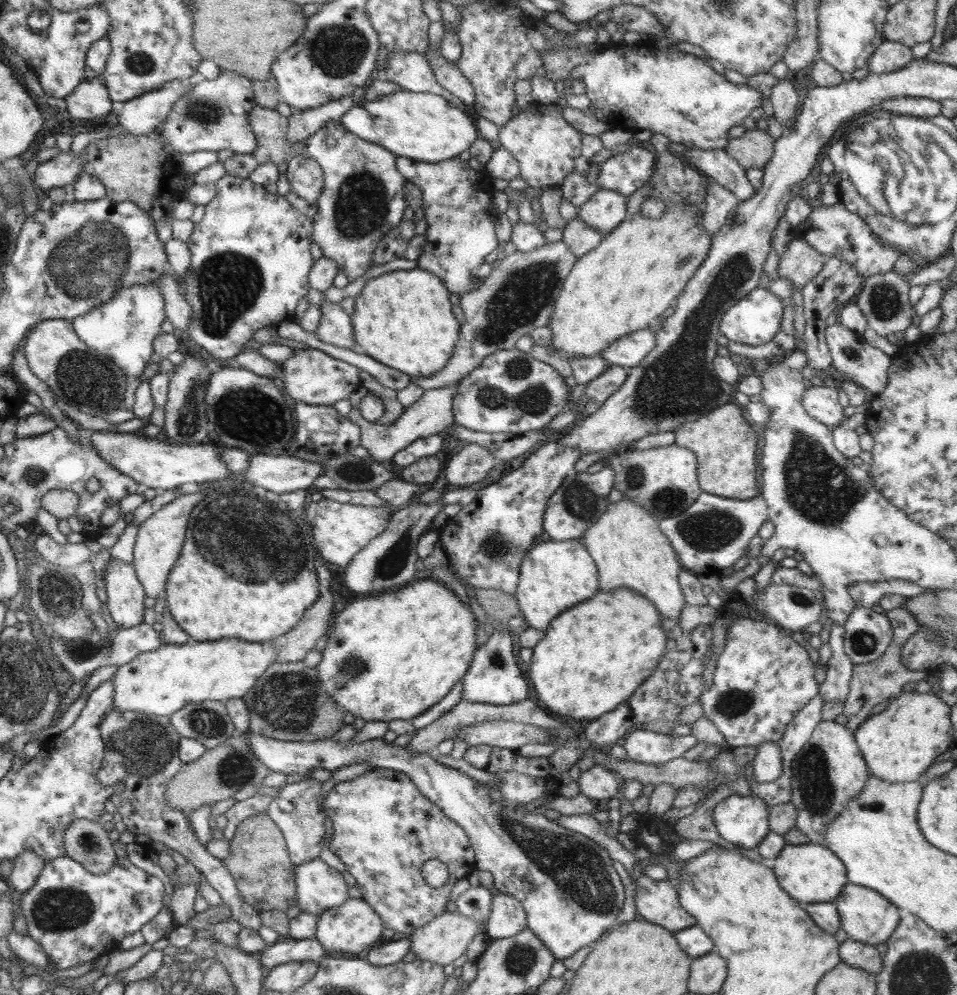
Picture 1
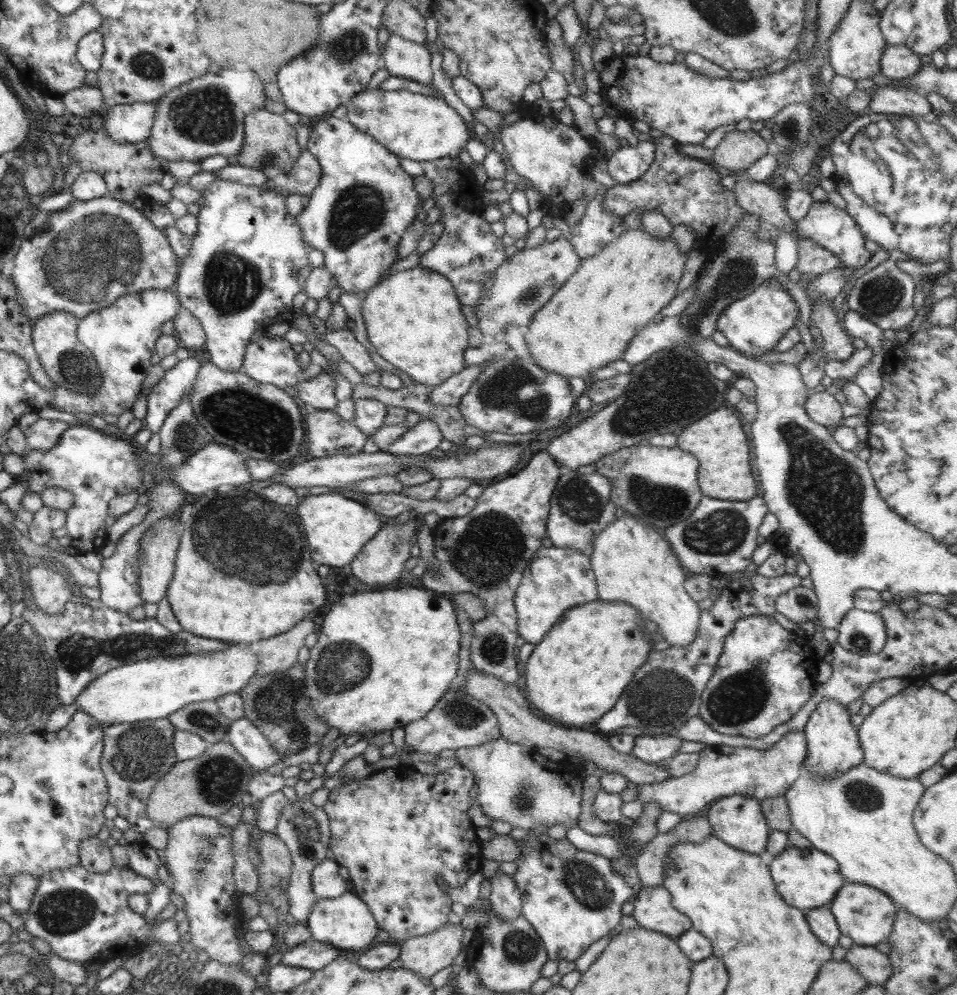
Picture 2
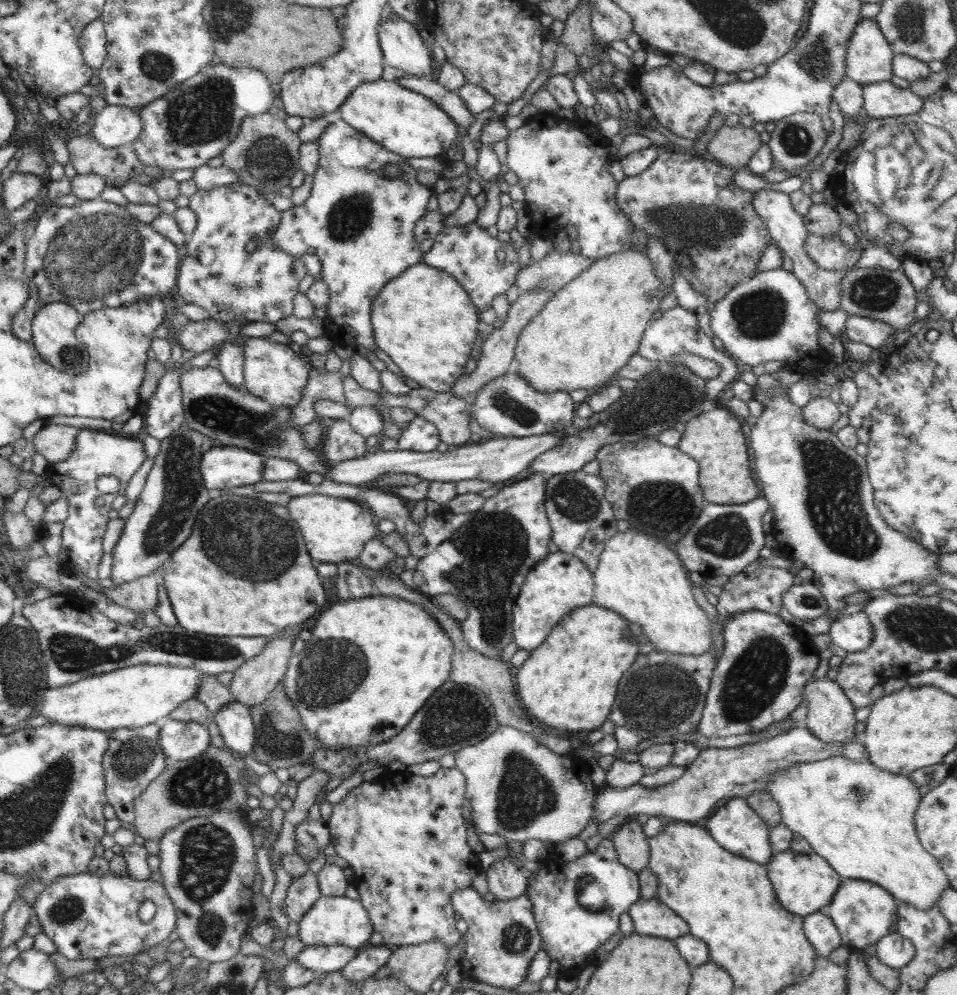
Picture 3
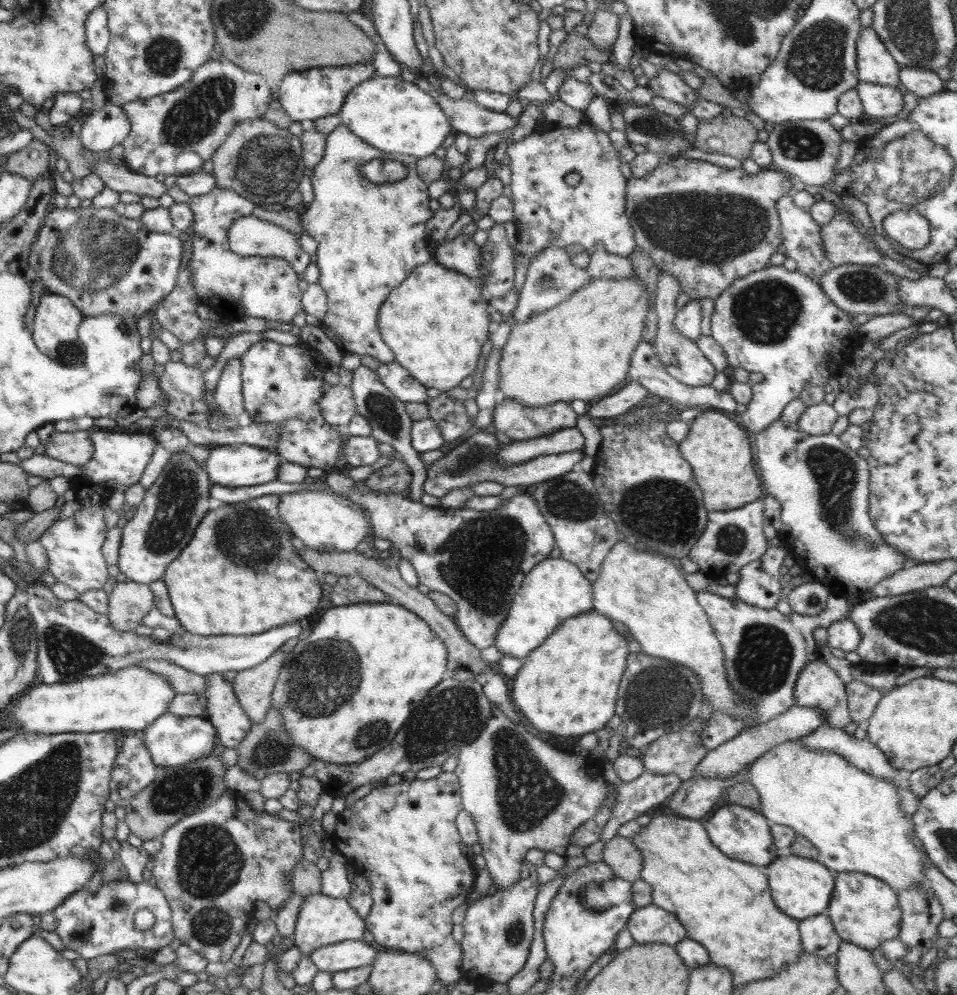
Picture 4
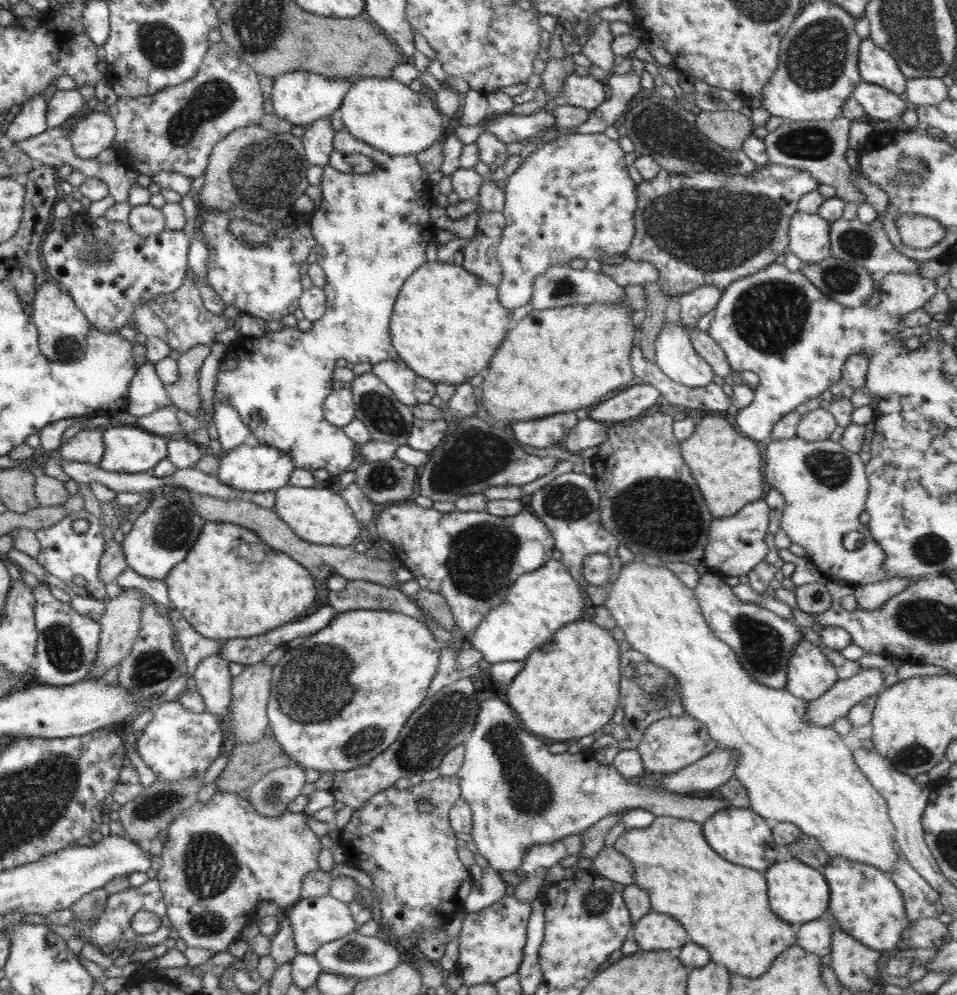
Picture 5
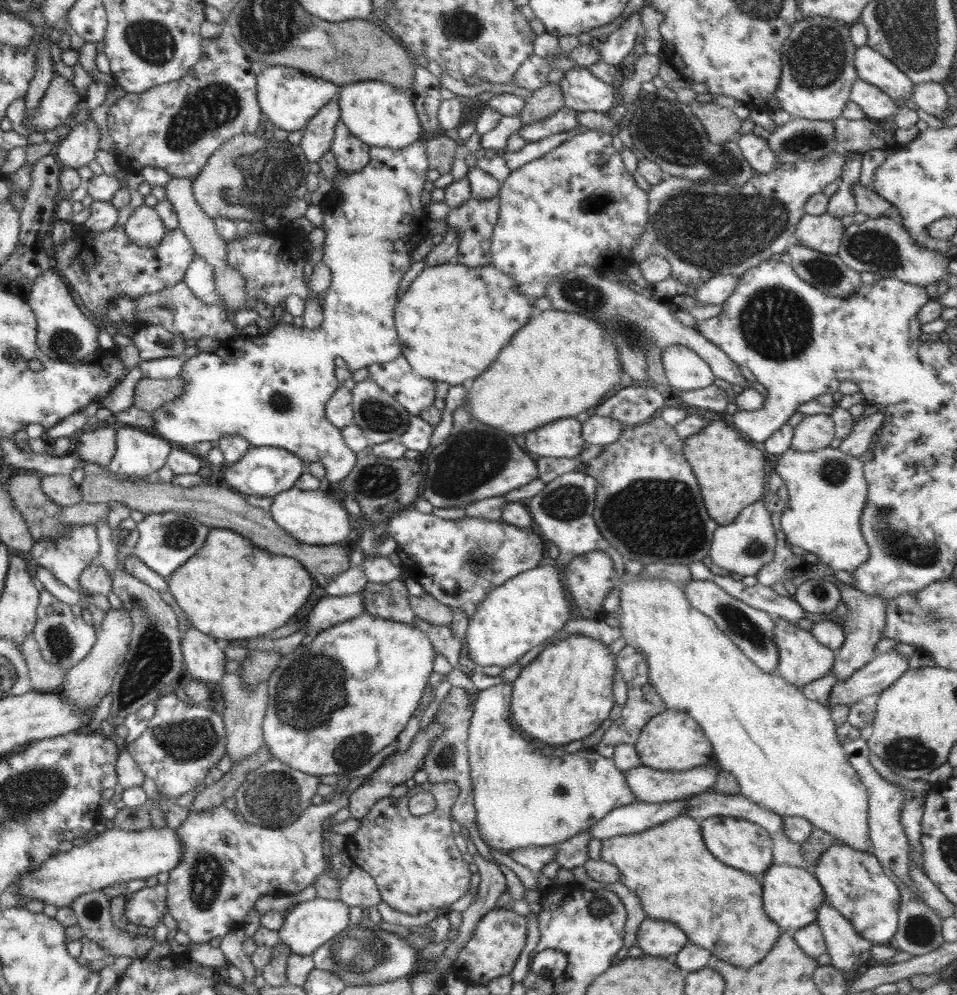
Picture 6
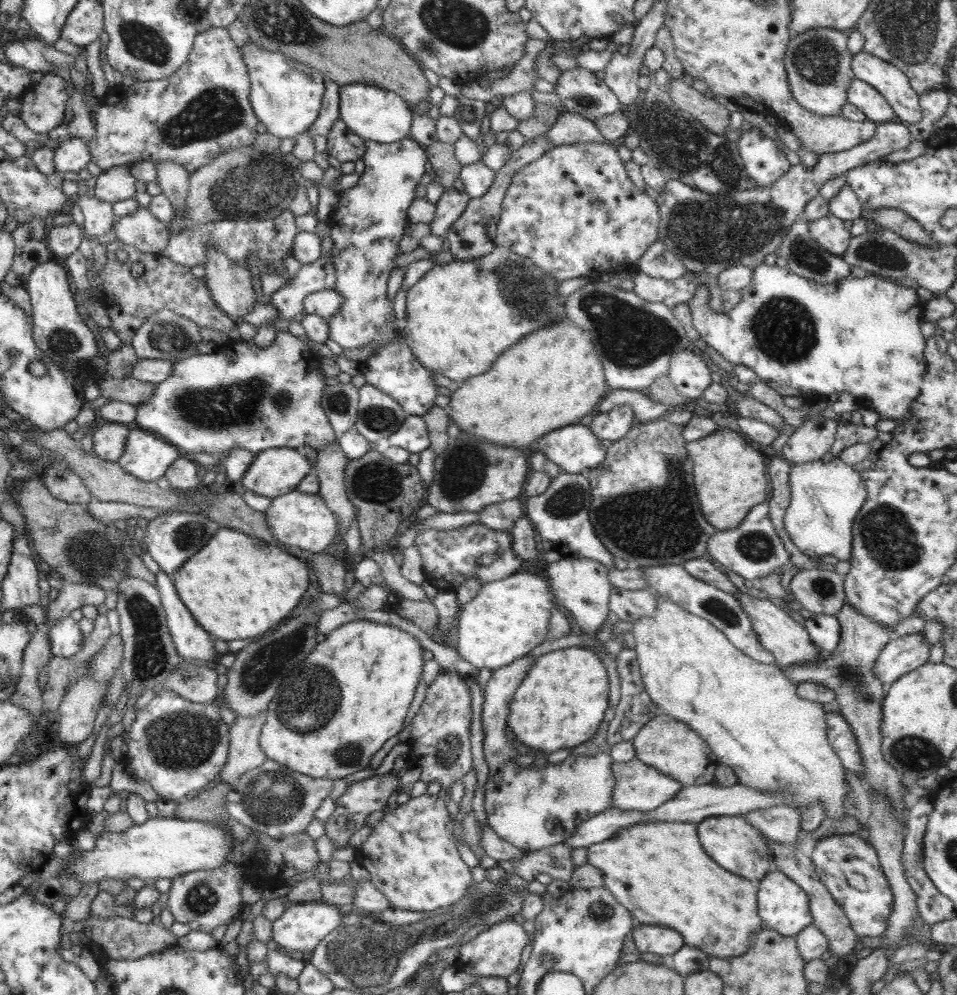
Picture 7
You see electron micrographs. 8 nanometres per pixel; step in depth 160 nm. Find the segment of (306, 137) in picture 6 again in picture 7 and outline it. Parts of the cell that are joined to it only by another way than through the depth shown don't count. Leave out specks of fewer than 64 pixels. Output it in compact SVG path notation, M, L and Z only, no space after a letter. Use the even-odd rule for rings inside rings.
M324 77L324 80L325 89L319 116L308 132L312 138L316 136L327 137L334 122L340 119L339 96L341 86L328 78Z

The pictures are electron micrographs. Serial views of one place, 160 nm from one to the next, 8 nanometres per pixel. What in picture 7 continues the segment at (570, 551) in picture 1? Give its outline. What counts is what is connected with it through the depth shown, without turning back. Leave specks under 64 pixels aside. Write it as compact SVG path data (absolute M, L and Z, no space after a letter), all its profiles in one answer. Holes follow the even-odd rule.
M520 570L502 580L483 584L478 595L458 612L455 626L458 654L478 669L508 666L545 641L554 600L543 572Z

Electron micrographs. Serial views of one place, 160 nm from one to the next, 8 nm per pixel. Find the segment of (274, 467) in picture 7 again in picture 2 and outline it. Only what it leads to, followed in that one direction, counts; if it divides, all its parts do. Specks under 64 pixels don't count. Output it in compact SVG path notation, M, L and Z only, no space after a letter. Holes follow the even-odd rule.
M208 443L204 448L197 450L188 460L178 468L172 470L172 479L178 483L182 491L194 497L201 497L205 493L212 491L212 488L218 488L222 484L254 484L248 469L246 469L245 456L238 454L234 449L224 446L220 443Z

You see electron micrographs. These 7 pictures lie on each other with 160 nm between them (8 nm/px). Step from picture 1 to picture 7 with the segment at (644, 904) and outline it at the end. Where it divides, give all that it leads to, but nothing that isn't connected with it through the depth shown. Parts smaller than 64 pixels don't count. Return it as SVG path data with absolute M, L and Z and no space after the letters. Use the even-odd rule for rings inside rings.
M637 924L631 935L640 953L652 953L660 957L674 955L685 945L684 938L676 930L664 926Z

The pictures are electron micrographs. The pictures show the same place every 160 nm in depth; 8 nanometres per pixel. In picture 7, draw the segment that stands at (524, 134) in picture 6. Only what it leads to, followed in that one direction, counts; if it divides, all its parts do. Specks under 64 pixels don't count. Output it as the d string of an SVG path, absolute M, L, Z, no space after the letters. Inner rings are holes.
M568 111L559 114L559 118L552 124L552 128L543 136L551 140L554 147L561 144L576 144L580 141L583 143L608 143L610 147L614 148L612 141L604 139L592 121Z

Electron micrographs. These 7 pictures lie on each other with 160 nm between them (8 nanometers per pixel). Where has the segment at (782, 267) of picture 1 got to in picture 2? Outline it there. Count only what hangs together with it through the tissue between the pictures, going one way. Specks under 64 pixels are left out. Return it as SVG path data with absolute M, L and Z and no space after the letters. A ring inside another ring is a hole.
M799 239L797 246L800 275L814 275L830 272L843 267L842 261L832 252L810 239Z

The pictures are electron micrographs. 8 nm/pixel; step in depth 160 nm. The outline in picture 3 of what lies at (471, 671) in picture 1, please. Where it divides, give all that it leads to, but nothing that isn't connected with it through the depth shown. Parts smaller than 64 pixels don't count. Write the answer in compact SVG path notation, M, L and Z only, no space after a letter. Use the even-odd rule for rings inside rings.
M531 474L524 480L511 481L499 485L498 494L486 499L480 513L471 515L469 513L454 514L450 511L440 510L436 513L426 515L424 522L415 524L410 517L411 503L402 500L396 494L381 488L380 490L365 487L360 488L356 484L340 484L328 479L314 484L306 477L296 480L266 481L262 480L254 486L254 494L258 492L276 492L288 496L298 497L310 494L324 494L340 499L349 499L354 502L366 502L369 511L378 520L391 520L396 526L396 532L402 536L410 547L410 554L418 556L414 575L412 576L417 590L429 598L437 595L452 595L464 602L468 616L461 621L461 629L470 648L477 650L488 658L496 658L503 653L503 650L513 642L513 606L520 592L521 586L531 568L539 563L548 553L548 544L551 541L552 530L549 518L544 508L545 489L547 477L542 474Z

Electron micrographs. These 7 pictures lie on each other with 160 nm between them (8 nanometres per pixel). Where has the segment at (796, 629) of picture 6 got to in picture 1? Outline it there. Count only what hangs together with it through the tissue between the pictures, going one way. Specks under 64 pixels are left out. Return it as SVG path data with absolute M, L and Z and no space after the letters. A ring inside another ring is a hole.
M820 721L814 729L808 747L794 758L790 802L797 810L796 824L812 844L825 846L825 832L844 807L863 791L869 770L851 730L833 721Z

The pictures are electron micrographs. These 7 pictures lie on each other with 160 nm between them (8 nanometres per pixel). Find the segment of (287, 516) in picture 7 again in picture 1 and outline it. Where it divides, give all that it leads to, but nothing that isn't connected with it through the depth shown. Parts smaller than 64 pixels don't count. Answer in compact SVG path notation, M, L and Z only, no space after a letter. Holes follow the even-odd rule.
M328 499L319 502L309 500L305 509L304 517L312 526L312 536L316 548L322 554L322 562L338 570L346 568L356 553L365 548L370 540L379 536L386 529L393 515L393 511L384 510L384 508L362 507Z

